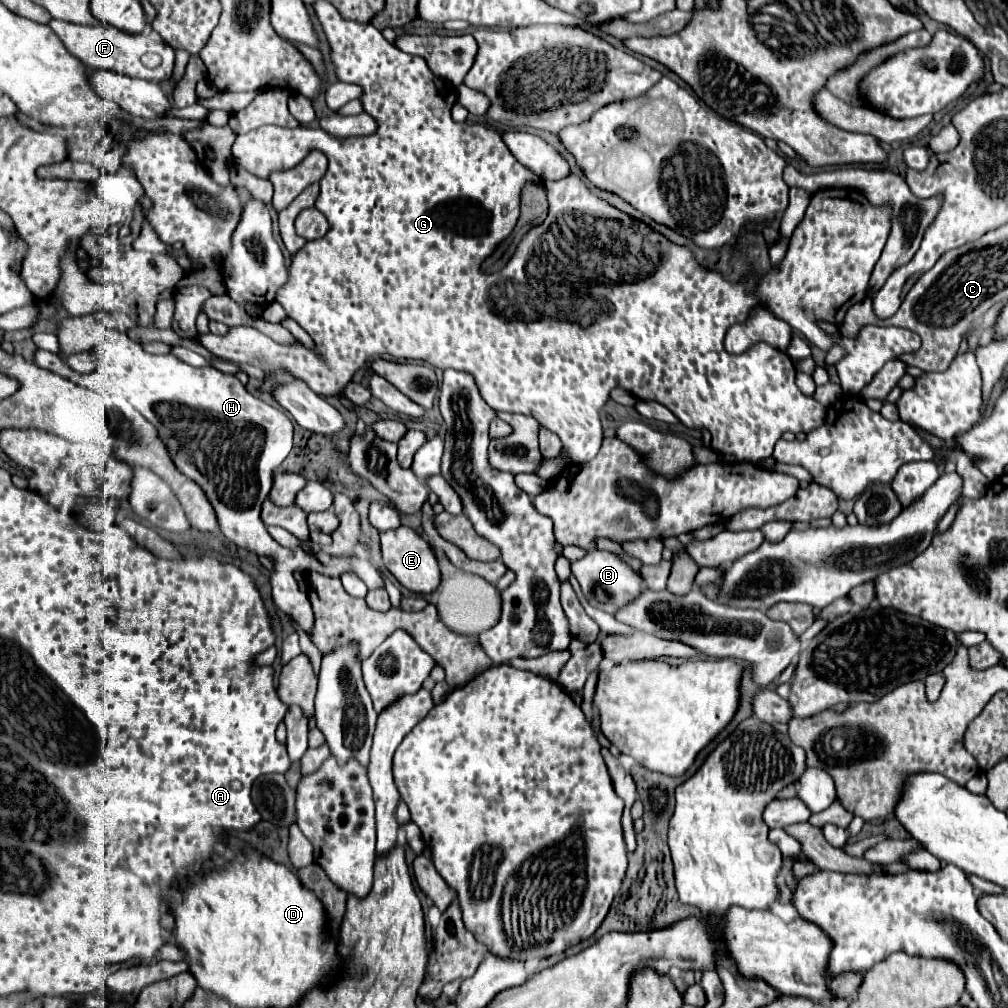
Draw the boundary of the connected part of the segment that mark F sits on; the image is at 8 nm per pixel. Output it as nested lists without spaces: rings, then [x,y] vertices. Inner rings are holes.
[[[52,19],[50,27],[60,37],[60,41],[64,43],[64,47],[70,53],[92,69],[106,69],[106,71],[112,71],[118,75],[138,77],[144,81],[154,81],[154,83],[168,81],[168,75],[172,75],[174,51],[154,31],[148,35],[130,35],[130,33],[124,33],[124,31],[112,27],[112,25],[86,27],[86,25],[74,25],[74,23],[58,21],[58,19]],[[144,59],[158,59],[158,65],[148,67],[144,63]]]

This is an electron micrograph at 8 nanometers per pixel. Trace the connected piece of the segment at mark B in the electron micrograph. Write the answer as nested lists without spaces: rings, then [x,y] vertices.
[[[590,551],[586,557],[572,563],[572,573],[576,575],[588,603],[610,615],[616,615],[616,611],[624,607],[624,603],[632,603],[632,599],[636,599],[636,595],[640,595],[640,591],[644,591],[646,587],[642,575],[634,571],[620,555],[610,551]]]

